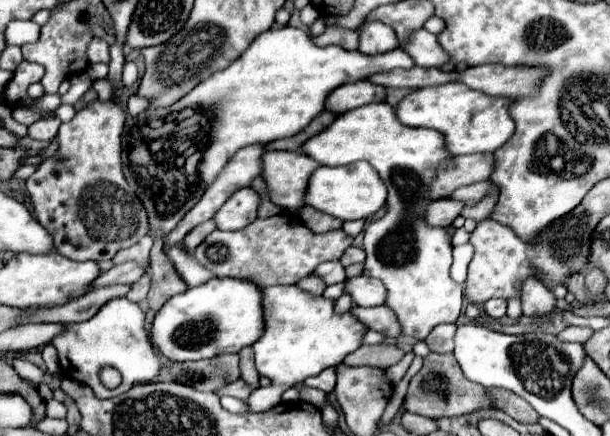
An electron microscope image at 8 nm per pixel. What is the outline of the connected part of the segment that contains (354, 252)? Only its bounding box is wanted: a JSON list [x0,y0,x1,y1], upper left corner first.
[339,247,365,267]

